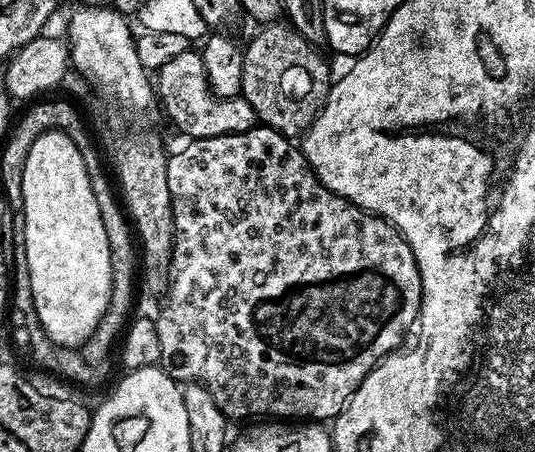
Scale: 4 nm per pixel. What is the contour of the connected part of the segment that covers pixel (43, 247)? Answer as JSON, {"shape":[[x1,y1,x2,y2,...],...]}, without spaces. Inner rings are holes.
{"shape":[[51,129,35,140,33,147,29,147,28,158,25,159,24,174,21,175,21,199,23,200,24,215,24,247,22,256,27,256,27,267,25,266,25,277,32,281,33,303,36,307,37,319,41,327,49,335,49,339,55,345,63,345,67,349,79,349,93,335,97,323,105,315,111,298,111,271,109,263,109,240,105,235,104,224,101,223,101,211,97,211,97,201,94,199,93,189,90,187,89,174,85,169,81,151,77,151,77,145,67,133,61,129]]}

